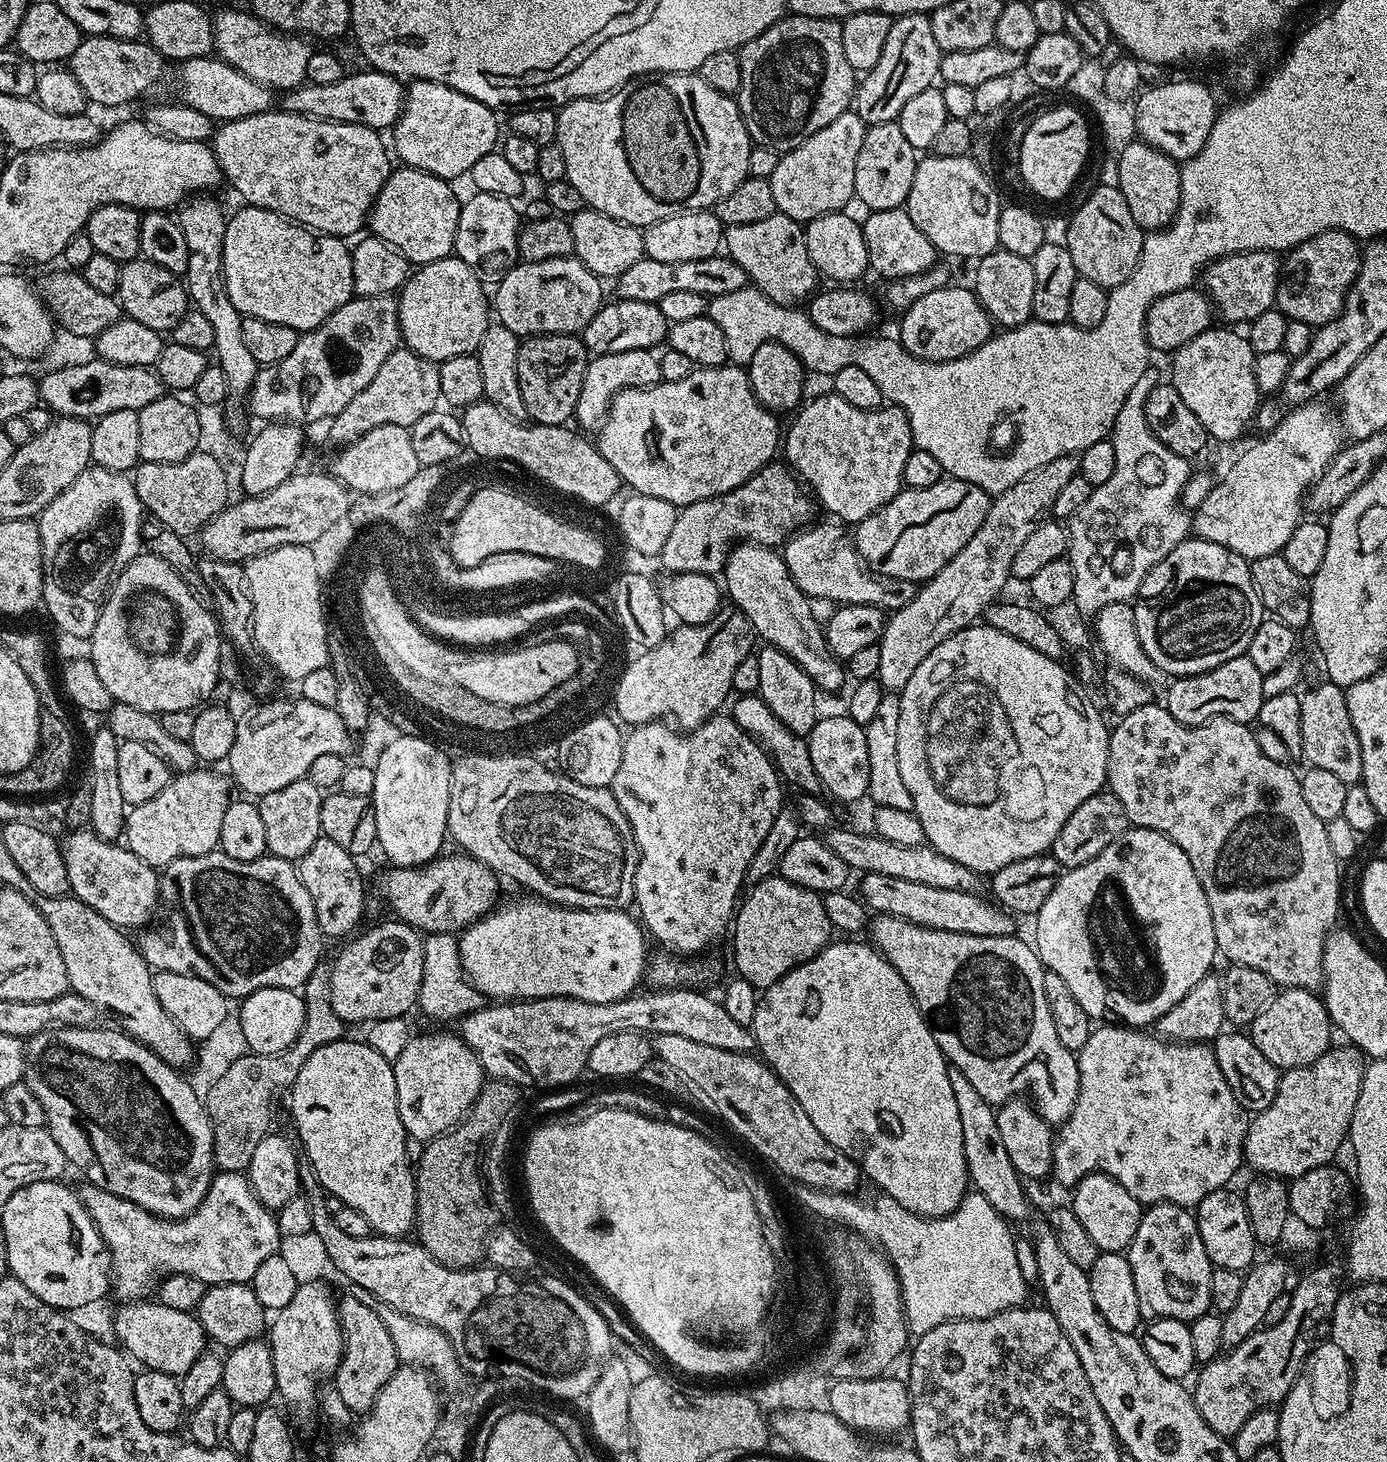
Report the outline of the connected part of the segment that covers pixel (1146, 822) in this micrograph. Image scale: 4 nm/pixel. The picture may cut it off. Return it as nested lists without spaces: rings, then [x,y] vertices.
[[[1153,702],[1153,703],[1150,703],[1150,704],[1148,704],[1148,705],[1144,705],[1144,706],[1140,706],[1140,707],[1138,707],[1138,710],[1133,710],[1133,711],[1131,711],[1131,712],[1130,712],[1130,713],[1128,713],[1128,714],[1126,714],[1126,715],[1125,715],[1125,716],[1121,716],[1121,717],[1119,717],[1119,719],[1117,719],[1117,720],[1116,720],[1116,721],[1115,721],[1115,722],[1116,722],[1116,723],[1117,723],[1117,724],[1116,724],[1116,725],[1115,725],[1115,724],[1114,724],[1114,723],[1113,723],[1113,724],[1112,724],[1112,725],[1111,725],[1111,728],[1110,728],[1110,731],[1109,731],[1109,733],[1108,733],[1108,779],[1107,779],[1107,781],[1106,781],[1106,788],[1107,788],[1107,791],[1109,791],[1109,792],[1112,792],[1112,793],[1113,793],[1113,794],[1114,794],[1114,798],[1118,798],[1118,802],[1122,802],[1122,810],[1126,810],[1126,818],[1127,818],[1127,819],[1128,819],[1128,822],[1129,822],[1129,825],[1131,825],[1131,827],[1133,827],[1133,828],[1145,828],[1145,829],[1146,829],[1146,830],[1158,830],[1158,834],[1166,834],[1166,838],[1170,838],[1170,842],[1174,842],[1174,843],[1175,843],[1175,844],[1177,844],[1177,845],[1178,845],[1178,846],[1182,846],[1182,850],[1183,850],[1183,851],[1184,851],[1184,853],[1185,853],[1185,854],[1186,854],[1186,858],[1190,858],[1190,866],[1194,866],[1194,874],[1198,874],[1198,882],[1202,882],[1202,890],[1206,890],[1206,902],[1210,902],[1210,914],[1211,914],[1211,915],[1212,915],[1212,917],[1213,917],[1213,918],[1214,918],[1214,938],[1215,938],[1215,939],[1216,939],[1216,951],[1217,951],[1217,953],[1219,953],[1219,955],[1220,955],[1220,956],[1221,956],[1221,957],[1223,957],[1223,959],[1224,959],[1224,956],[1225,956],[1225,958],[1226,958],[1226,959],[1228,959],[1228,961],[1227,961],[1227,963],[1228,963],[1228,964],[1229,964],[1229,965],[1233,965],[1233,964],[1241,964],[1241,965],[1242,965],[1242,966],[1250,966],[1250,970],[1262,970],[1262,974],[1266,974],[1266,978],[1270,978],[1270,979],[1271,979],[1271,980],[1273,980],[1273,981],[1274,981],[1274,982],[1275,982],[1275,983],[1276,983],[1276,984],[1277,984],[1277,986],[1279,986],[1279,987],[1280,987],[1280,988],[1281,988],[1281,989],[1285,989],[1285,988],[1310,988],[1310,989],[1313,989],[1313,990],[1316,990],[1316,989],[1319,989],[1319,988],[1320,988],[1320,987],[1321,987],[1321,985],[1323,985],[1323,983],[1324,983],[1324,963],[1323,963],[1323,962],[1322,962],[1322,954],[1323,954],[1323,953],[1324,953],[1324,943],[1325,943],[1325,942],[1326,942],[1326,938],[1327,938],[1327,937],[1328,937],[1328,933],[1329,933],[1329,932],[1331,932],[1331,931],[1333,931],[1333,929],[1335,929],[1335,928],[1336,928],[1336,927],[1337,927],[1337,924],[1338,924],[1338,921],[1336,921],[1336,915],[1338,915],[1338,914],[1339,914],[1339,912],[1340,912],[1340,868],[1342,868],[1342,864],[1341,864],[1341,861],[1339,861],[1339,860],[1336,860],[1336,859],[1335,859],[1335,858],[1334,858],[1334,850],[1330,850],[1330,838],[1329,838],[1329,837],[1328,837],[1328,826],[1327,826],[1327,823],[1325,823],[1325,821],[1323,821],[1323,820],[1319,820],[1319,819],[1318,819],[1318,818],[1317,818],[1317,817],[1316,817],[1316,815],[1314,815],[1314,813],[1312,813],[1312,812],[1311,812],[1311,811],[1310,811],[1310,806],[1309,806],[1309,804],[1308,804],[1308,803],[1306,803],[1306,802],[1305,802],[1305,801],[1304,801],[1304,798],[1303,798],[1303,795],[1302,795],[1302,786],[1301,786],[1301,785],[1300,785],[1300,778],[1299,778],[1299,775],[1297,775],[1297,773],[1296,773],[1296,772],[1295,772],[1295,771],[1294,771],[1294,772],[1293,772],[1293,773],[1292,773],[1292,772],[1291,772],[1291,770],[1290,770],[1290,769],[1291,769],[1291,767],[1289,767],[1289,765],[1288,765],[1288,764],[1283,764],[1283,763],[1282,763],[1282,762],[1274,762],[1274,761],[1272,761],[1272,760],[1271,760],[1271,758],[1266,758],[1266,754],[1262,754],[1262,749],[1260,749],[1260,748],[1259,748],[1259,746],[1258,746],[1258,742],[1257,742],[1257,741],[1256,741],[1256,733],[1255,733],[1255,731],[1253,731],[1253,729],[1252,729],[1252,728],[1251,728],[1251,727],[1249,727],[1249,725],[1246,725],[1246,724],[1239,724],[1239,723],[1238,723],[1238,722],[1234,722],[1234,721],[1233,721],[1233,720],[1231,720],[1231,718],[1230,718],[1230,717],[1228,717],[1228,716],[1219,716],[1219,717],[1218,717],[1218,718],[1214,718],[1214,719],[1213,719],[1213,720],[1208,720],[1208,721],[1207,721],[1207,722],[1206,722],[1206,723],[1205,723],[1205,724],[1194,724],[1194,725],[1190,725],[1190,724],[1183,724],[1183,723],[1182,723],[1182,722],[1178,722],[1178,718],[1174,718],[1174,714],[1170,714],[1170,713],[1169,713],[1169,712],[1168,712],[1168,710],[1167,710],[1167,707],[1165,707],[1165,705],[1164,705],[1164,704],[1163,704],[1163,703],[1160,703],[1160,704],[1159,704],[1159,702]]]

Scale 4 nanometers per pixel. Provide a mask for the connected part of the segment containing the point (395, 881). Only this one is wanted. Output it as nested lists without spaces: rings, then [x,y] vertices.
[[[453,853],[442,854],[417,868],[386,869],[378,888],[397,919],[426,934],[456,934],[492,911],[498,902],[499,877],[472,856]]]

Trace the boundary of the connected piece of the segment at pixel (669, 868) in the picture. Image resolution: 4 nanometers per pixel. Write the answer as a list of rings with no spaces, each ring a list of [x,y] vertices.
[[[728,714],[711,716],[705,724],[699,724],[698,727],[685,732],[677,730],[671,723],[651,720],[649,724],[635,725],[625,735],[622,763],[618,766],[618,774],[614,774],[614,782],[610,790],[614,794],[618,806],[622,806],[622,814],[626,814],[626,818],[630,822],[636,849],[640,852],[634,874],[632,898],[634,908],[637,908],[635,911],[638,913],[638,919],[651,939],[653,936],[660,946],[668,950],[675,950],[680,954],[700,954],[703,953],[700,952],[703,948],[710,947],[723,932],[725,935],[729,931],[730,921],[733,919],[738,901],[742,896],[742,889],[746,884],[750,862],[754,858],[754,854],[758,854],[762,842],[766,839],[766,833],[770,831],[774,818],[778,818],[781,807],[785,803],[784,792],[780,786],[782,787],[781,775],[777,771],[777,766],[773,764],[772,757],[751,733],[736,724],[732,716]]]

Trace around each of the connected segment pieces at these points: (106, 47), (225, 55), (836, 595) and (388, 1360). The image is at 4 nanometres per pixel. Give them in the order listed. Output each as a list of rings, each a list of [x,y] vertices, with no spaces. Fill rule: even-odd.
[[[84,36],[70,61],[70,70],[74,78],[78,78],[89,101],[104,108],[128,104],[143,92],[150,91],[163,78],[164,67],[163,54],[143,39],[123,40],[109,36]]]
[[[224,8],[215,13],[212,29],[215,55],[234,66],[234,70],[242,70],[246,78],[254,78],[254,82],[262,82],[262,86],[273,90],[299,88],[305,83],[306,62],[310,62],[310,54],[314,51],[305,37],[274,29],[257,18],[255,12],[243,12],[240,8]]]
[[[835,523],[832,524],[820,524],[817,528],[812,528],[813,526],[805,527],[803,530],[797,531],[783,545],[782,555],[796,585],[813,601],[829,600],[832,606],[839,606],[841,604],[869,604],[870,606],[878,606],[885,610],[895,610],[906,606],[906,602],[910,602],[914,598],[918,587],[917,581],[890,578],[889,576],[877,576],[858,554],[853,537],[849,533],[847,536],[843,532],[843,530],[845,531],[843,527],[837,526]]]
[[[359,1295],[339,1297],[340,1329],[344,1335],[344,1353],[336,1368],[334,1385],[353,1414],[363,1414],[372,1407],[382,1386],[401,1367],[402,1361],[394,1350],[394,1338],[382,1318]]]

